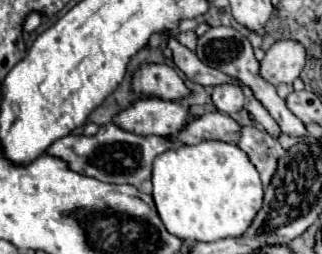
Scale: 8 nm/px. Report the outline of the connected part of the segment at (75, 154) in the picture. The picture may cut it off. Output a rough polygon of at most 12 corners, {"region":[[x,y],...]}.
{"region":[[113,123],[65,135],[47,153],[105,183],[139,185],[169,149]]}

